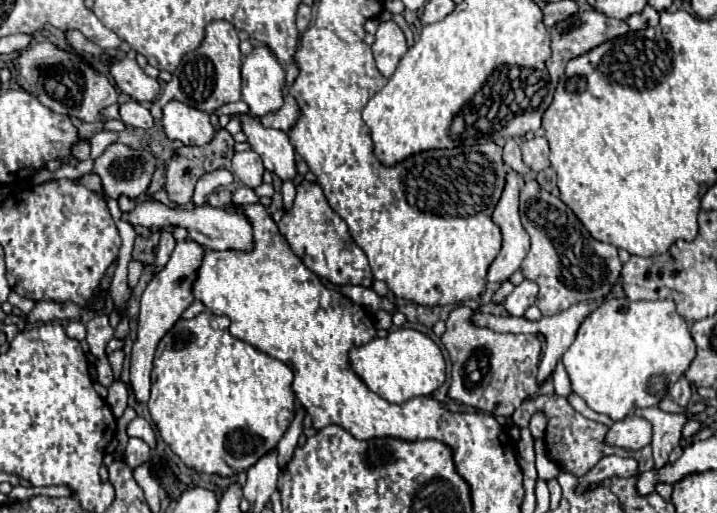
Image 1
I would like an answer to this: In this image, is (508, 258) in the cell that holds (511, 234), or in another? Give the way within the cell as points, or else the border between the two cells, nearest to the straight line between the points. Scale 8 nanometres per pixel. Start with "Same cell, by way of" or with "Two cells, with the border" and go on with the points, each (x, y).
Same cell, by way of (512, 246)

